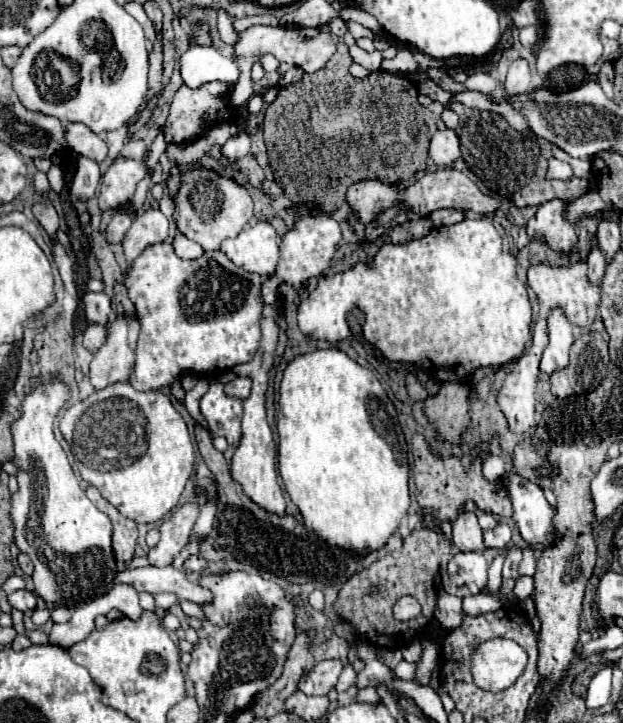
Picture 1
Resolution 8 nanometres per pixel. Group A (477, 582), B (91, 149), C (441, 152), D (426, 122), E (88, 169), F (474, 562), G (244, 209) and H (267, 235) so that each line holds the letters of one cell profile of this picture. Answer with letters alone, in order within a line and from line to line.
A F
B
C
D
E
G
H

